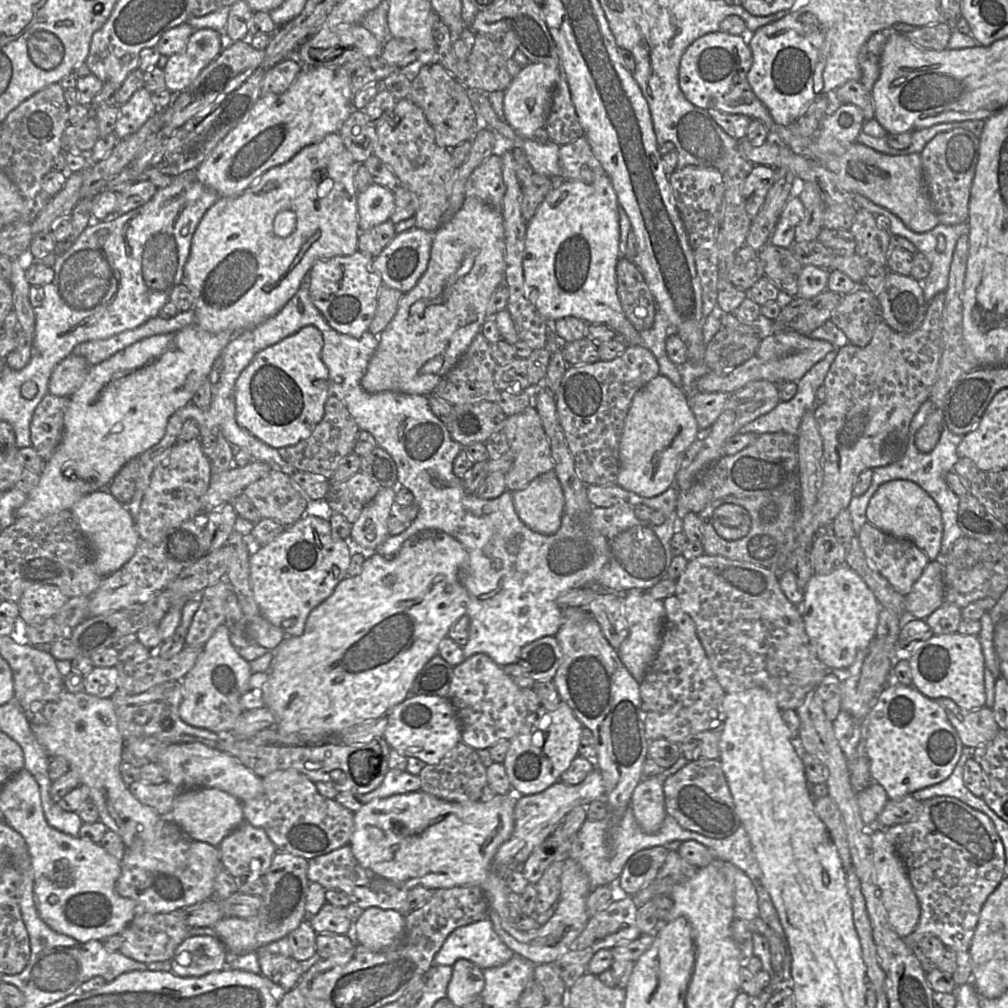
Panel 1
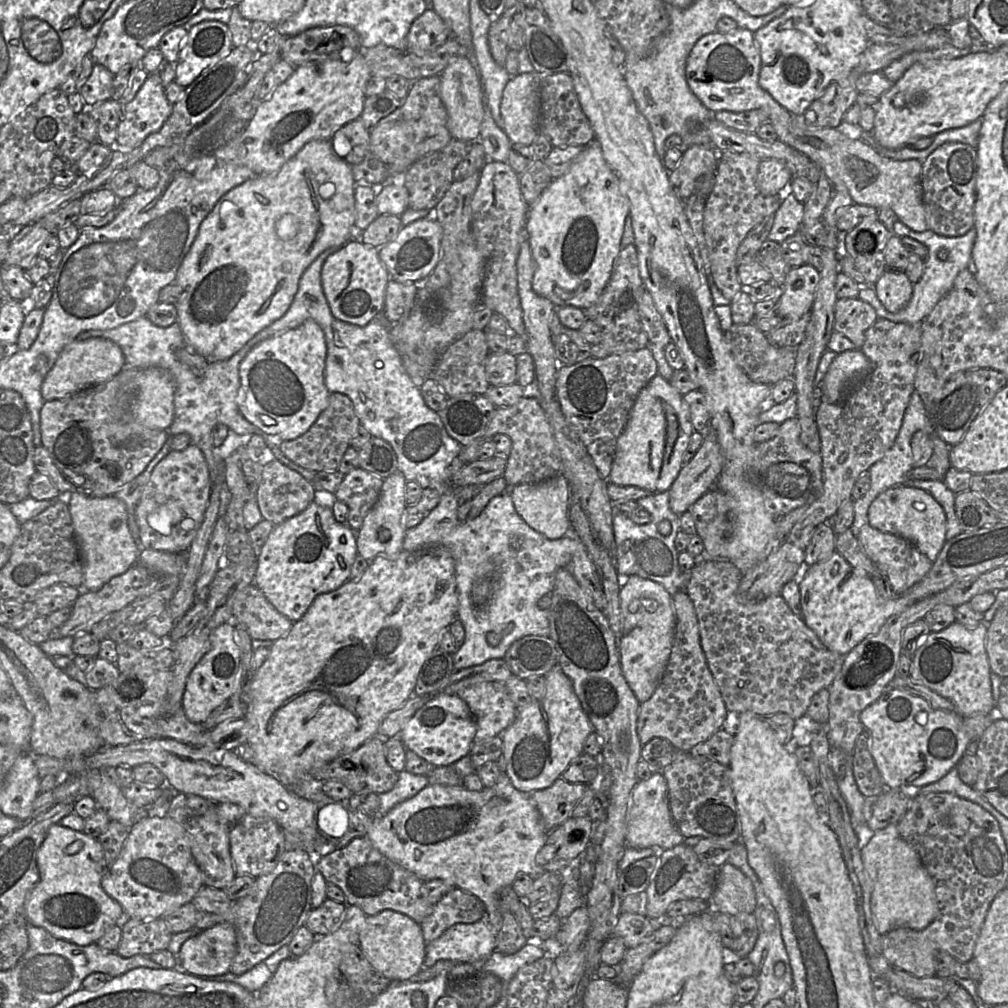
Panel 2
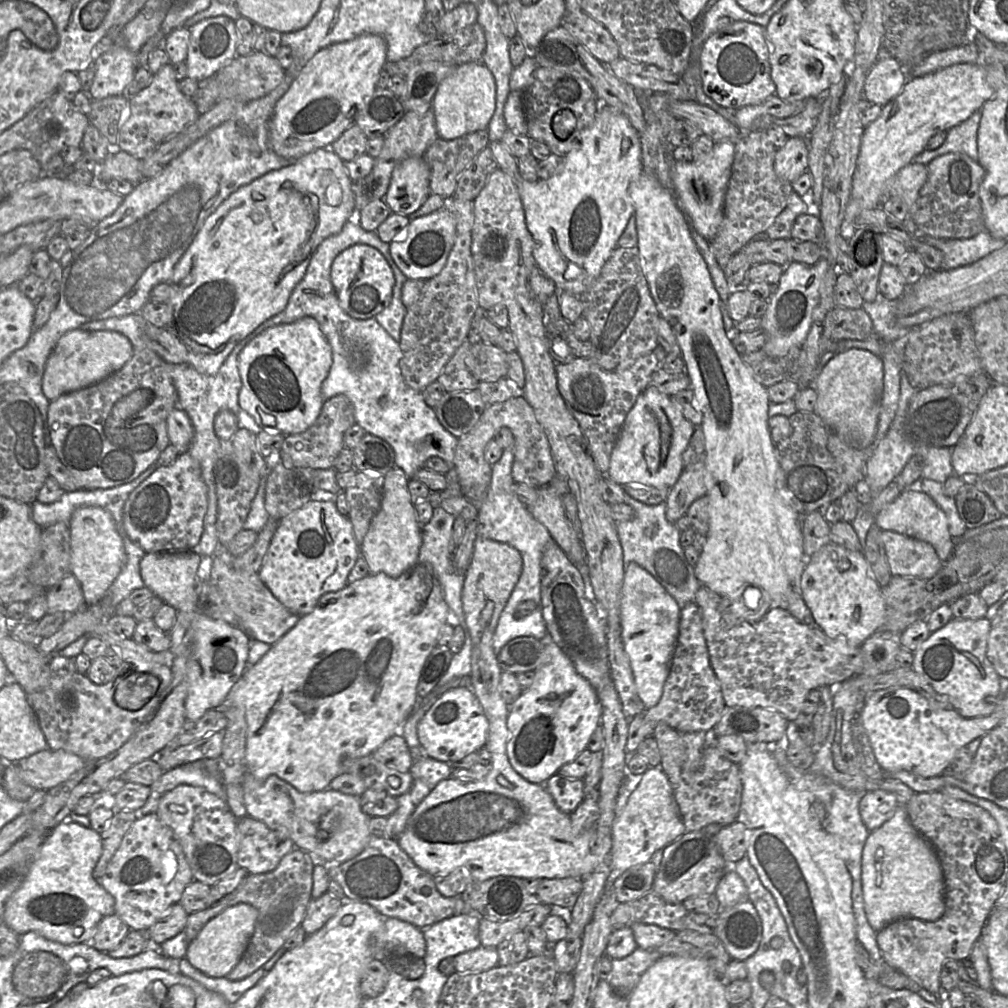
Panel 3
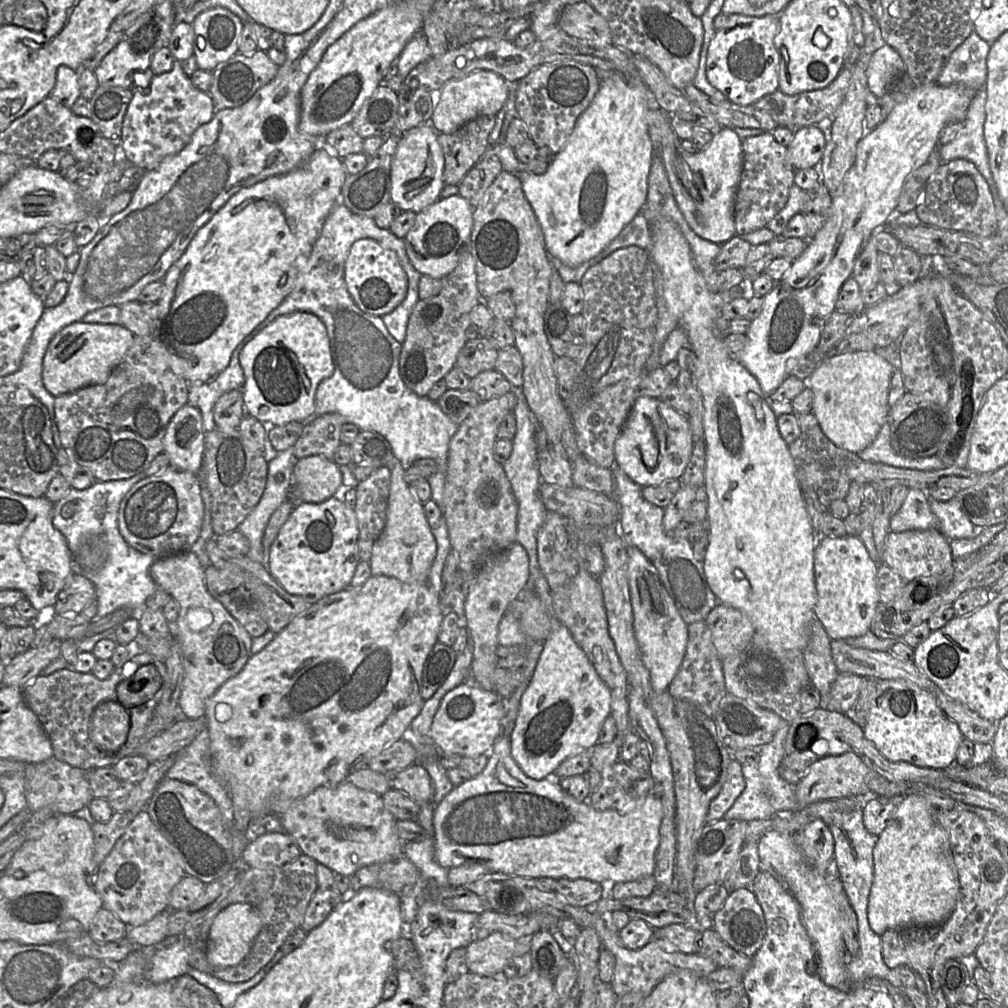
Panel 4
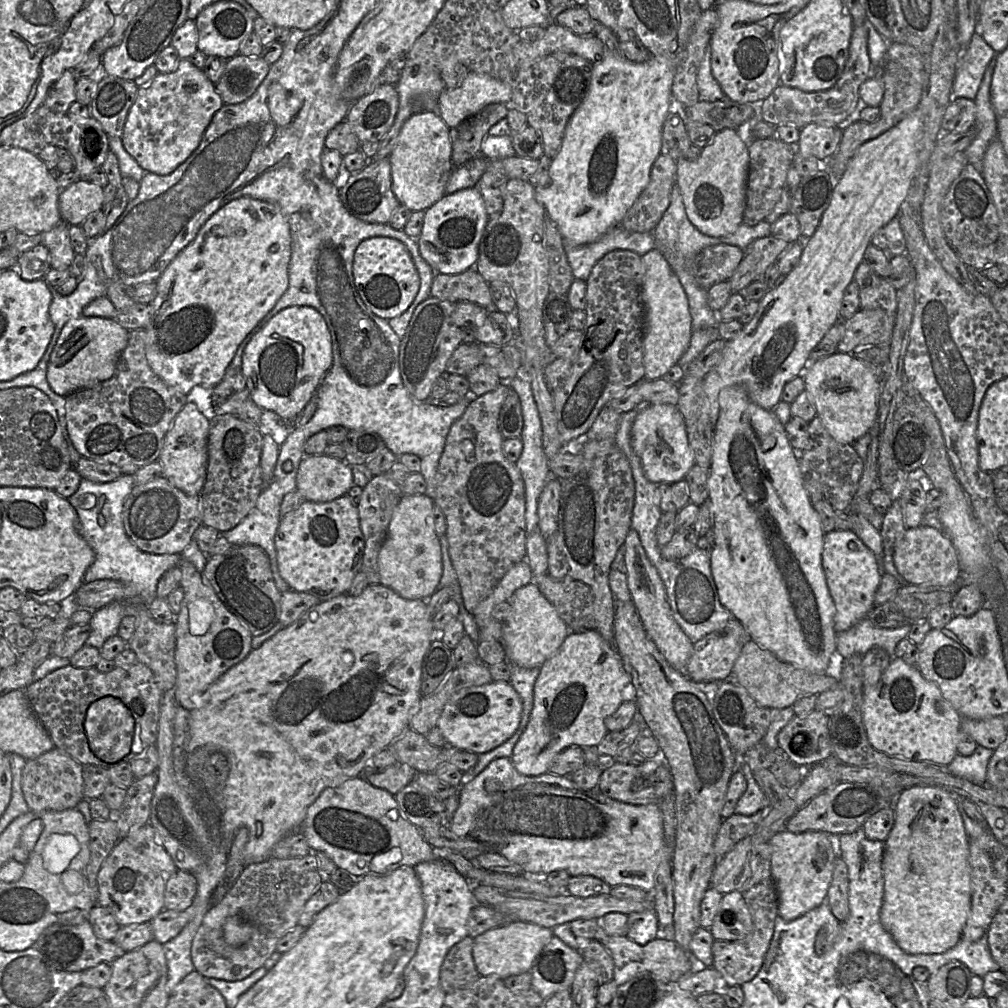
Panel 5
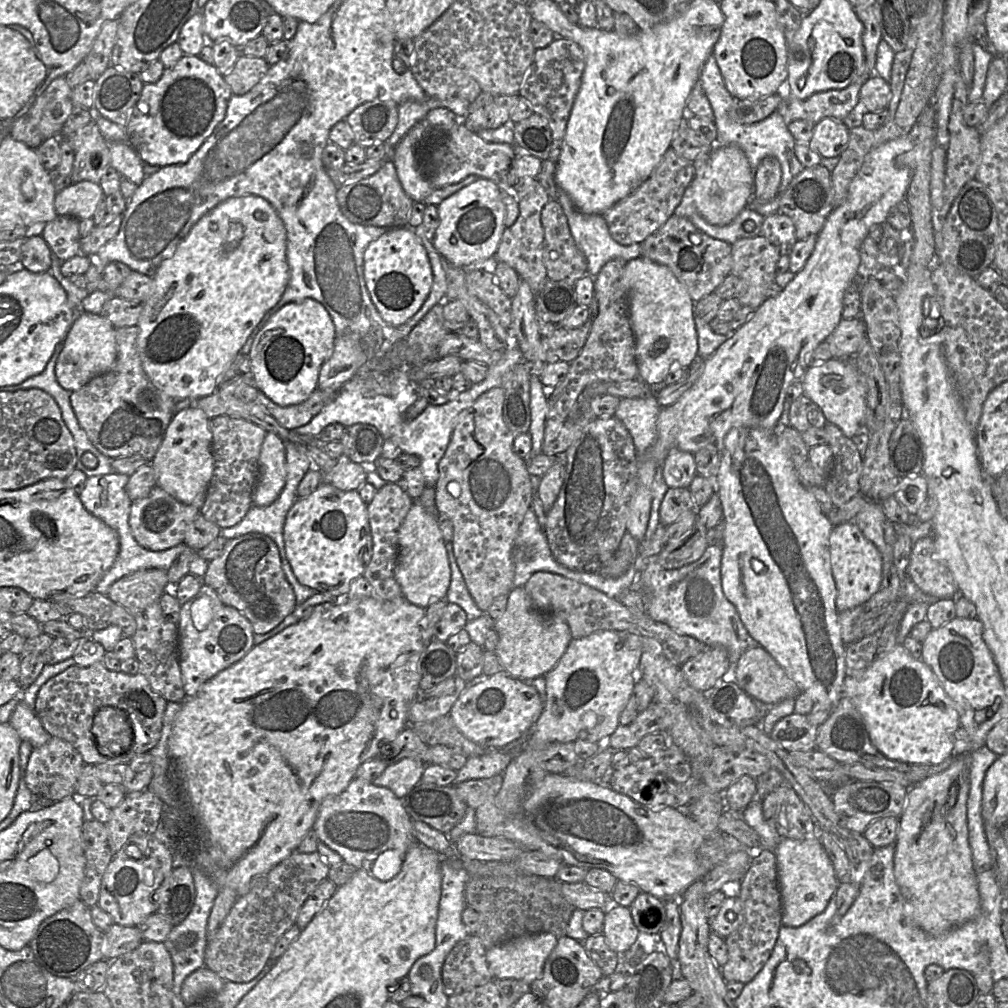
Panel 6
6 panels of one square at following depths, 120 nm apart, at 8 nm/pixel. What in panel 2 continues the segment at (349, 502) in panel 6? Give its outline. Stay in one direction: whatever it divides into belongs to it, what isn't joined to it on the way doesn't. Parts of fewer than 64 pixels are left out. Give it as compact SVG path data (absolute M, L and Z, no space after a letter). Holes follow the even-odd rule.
M312 502L300 514L274 526L258 550L254 584L279 613L295 623L318 595L332 592L348 581L357 555L351 529L335 520L332 509Z

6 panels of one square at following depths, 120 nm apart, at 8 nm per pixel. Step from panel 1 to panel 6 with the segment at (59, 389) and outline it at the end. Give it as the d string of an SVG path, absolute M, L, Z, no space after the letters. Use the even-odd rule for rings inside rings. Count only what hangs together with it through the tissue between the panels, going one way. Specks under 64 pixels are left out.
M82 311L72 322L57 359L55 375L62 388L76 391L94 377L110 371L117 362L116 328L100 314Z

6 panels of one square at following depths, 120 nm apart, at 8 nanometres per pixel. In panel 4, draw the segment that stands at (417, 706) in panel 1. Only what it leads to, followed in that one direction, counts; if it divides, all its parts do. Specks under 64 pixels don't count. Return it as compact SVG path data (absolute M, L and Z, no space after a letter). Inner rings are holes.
M464 682L443 697L428 736L444 755L478 756L493 747L501 733L504 716L505 708L500 695L484 690L474 682Z

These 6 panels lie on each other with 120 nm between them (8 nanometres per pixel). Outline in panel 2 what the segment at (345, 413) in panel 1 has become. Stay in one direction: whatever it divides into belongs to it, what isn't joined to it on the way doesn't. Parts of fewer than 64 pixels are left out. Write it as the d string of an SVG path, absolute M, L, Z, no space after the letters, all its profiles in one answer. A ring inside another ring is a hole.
M332 392L329 395L328 406L309 430L293 440L280 441L279 450L286 458L302 468L315 472L337 471L359 425L360 422L351 399L345 394Z

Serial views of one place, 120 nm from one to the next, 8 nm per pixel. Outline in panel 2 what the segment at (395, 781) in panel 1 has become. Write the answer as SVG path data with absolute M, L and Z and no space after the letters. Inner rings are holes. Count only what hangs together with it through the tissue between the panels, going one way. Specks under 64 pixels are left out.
M405 770L401 771L398 774L398 780L394 788L379 795L378 816L385 816L396 805L414 797L428 785L430 784L426 775L416 775Z

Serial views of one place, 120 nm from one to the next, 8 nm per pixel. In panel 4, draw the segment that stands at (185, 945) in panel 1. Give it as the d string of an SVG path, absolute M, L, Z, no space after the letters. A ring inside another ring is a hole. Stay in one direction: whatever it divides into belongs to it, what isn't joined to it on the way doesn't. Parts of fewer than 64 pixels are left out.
M234 903L221 911L214 919L208 938L207 960L219 968L233 967L240 964L262 928L262 918L258 910L247 903Z

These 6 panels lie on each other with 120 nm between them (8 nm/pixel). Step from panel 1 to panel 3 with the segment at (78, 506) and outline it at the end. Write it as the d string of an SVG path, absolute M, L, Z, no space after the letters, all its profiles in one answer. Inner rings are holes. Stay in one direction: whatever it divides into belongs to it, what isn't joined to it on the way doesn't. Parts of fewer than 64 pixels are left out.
M94 506L77 508L69 521L71 573L81 585L85 605L99 603L106 595L126 562L122 537L119 535L111 514Z

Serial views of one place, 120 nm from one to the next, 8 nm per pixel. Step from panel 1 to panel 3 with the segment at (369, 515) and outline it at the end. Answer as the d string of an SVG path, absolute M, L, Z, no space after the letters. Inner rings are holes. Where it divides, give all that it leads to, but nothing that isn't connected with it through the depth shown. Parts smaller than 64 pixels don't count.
M396 465L384 475L382 500L378 512L360 545L360 555L365 558L370 574L385 573L398 578L418 563L422 545L421 527L415 514L415 506L408 490L408 477Z

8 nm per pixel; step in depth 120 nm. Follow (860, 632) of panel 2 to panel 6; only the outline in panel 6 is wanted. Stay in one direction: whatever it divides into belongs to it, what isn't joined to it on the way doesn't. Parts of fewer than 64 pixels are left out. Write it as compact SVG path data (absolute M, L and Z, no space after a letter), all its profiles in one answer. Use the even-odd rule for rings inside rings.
M853 522L835 526L829 537L832 574L835 580L838 612L865 604L882 588L882 557L876 546L868 540Z

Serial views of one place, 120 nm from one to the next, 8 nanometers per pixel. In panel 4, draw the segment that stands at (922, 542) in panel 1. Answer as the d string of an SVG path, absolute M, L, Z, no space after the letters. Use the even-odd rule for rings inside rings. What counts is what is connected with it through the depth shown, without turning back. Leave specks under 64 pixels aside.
M909 489L900 510L891 516L890 531L904 532L938 528L926 495L919 489Z

